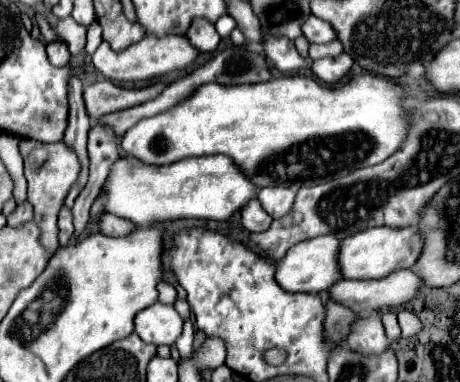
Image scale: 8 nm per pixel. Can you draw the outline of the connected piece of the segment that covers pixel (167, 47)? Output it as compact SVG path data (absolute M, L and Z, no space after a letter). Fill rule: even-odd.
M144 36L140 42L128 46L126 50L120 50L120 52L112 50L108 42L102 42L96 48L96 52L92 54L92 64L108 80L138 82L138 80L148 80L148 78L154 78L154 76L168 74L172 70L184 70L194 62L196 56L198 56L198 50L194 46L190 46L186 36L164 36L164 38Z

